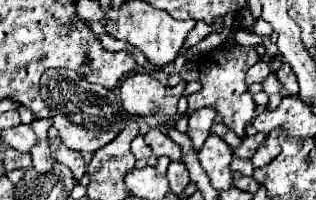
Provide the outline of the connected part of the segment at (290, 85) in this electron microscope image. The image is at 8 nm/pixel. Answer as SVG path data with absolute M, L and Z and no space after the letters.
M287 63L281 65L281 69L277 71L277 77L279 77L279 81L283 83L283 87L285 87L291 95L299 93L299 85L295 83L295 73L291 71L291 67L287 67Z

